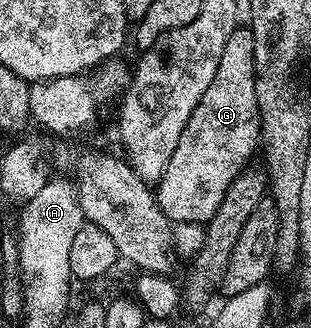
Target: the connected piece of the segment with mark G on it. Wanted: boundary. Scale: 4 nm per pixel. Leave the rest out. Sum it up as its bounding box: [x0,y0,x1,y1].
[157,26,261,224]

